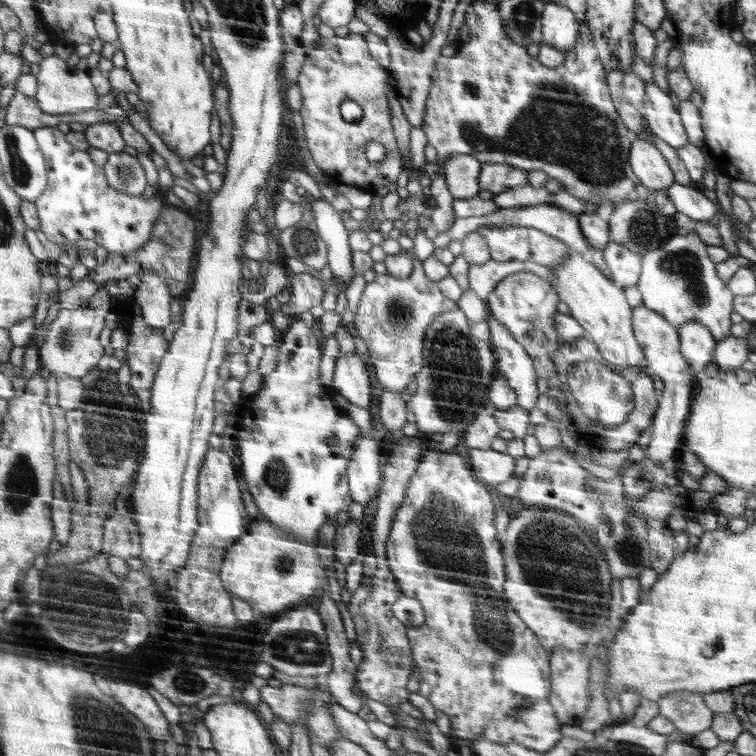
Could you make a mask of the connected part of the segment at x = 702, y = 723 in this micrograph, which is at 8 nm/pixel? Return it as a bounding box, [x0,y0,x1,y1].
[657,692,716,735]

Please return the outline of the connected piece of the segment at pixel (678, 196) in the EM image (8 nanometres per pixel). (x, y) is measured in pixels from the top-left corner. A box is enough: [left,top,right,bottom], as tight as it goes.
[665,183,719,221]

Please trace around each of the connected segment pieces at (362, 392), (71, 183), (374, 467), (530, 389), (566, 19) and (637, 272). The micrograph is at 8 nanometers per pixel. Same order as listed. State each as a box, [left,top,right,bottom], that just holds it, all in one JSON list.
[[333,354,372,409],[34,126,162,261],[352,431,383,507],[486,314,540,414],[542,3,580,52],[601,241,643,287]]

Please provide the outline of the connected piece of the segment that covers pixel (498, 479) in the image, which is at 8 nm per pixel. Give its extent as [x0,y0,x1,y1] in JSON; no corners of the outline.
[464,448,515,486]

